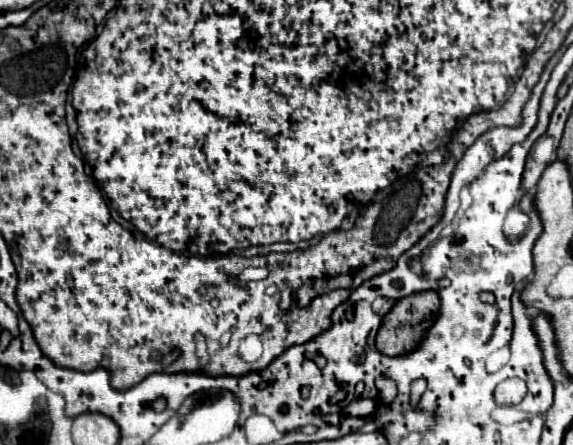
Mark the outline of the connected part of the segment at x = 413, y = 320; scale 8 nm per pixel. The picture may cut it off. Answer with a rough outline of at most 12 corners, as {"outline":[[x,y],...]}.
{"outline":[[435,290],[399,298],[375,346],[387,356],[419,346],[439,312]]}

